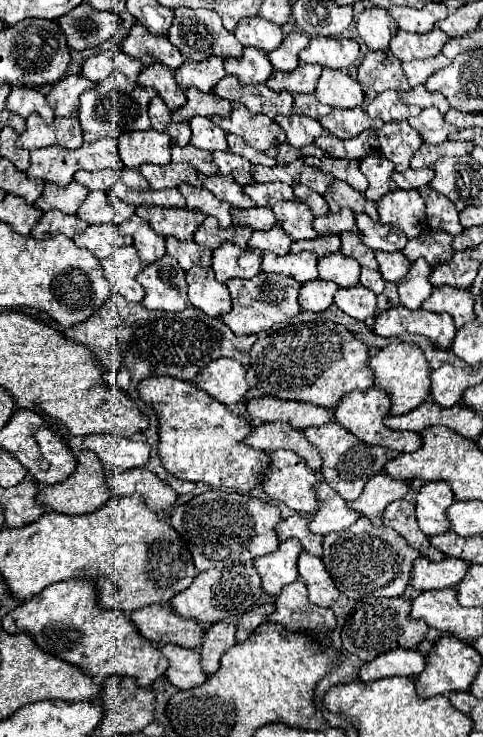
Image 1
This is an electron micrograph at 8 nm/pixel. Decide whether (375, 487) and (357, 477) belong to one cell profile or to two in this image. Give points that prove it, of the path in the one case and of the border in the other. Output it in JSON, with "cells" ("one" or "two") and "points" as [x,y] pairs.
{"cells":"two","points":[[347,501],[358,499],[362,495],[366,482],[368,482],[368,480],[372,476],[383,473]]}

